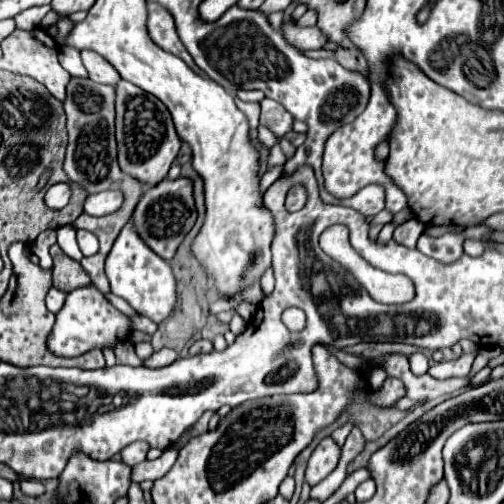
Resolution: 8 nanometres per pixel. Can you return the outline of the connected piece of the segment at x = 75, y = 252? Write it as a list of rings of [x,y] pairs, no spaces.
[[[71,225],[63,227],[61,231],[57,231],[57,245],[75,261],[81,261],[83,259],[83,253],[77,245],[77,237],[75,237],[75,229]]]

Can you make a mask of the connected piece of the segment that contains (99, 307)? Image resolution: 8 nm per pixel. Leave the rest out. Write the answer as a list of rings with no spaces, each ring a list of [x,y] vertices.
[[[93,285],[83,287],[79,291],[67,293],[67,301],[63,309],[57,313],[55,325],[47,337],[47,349],[57,357],[79,357],[89,349],[105,349],[127,341],[131,337],[131,319],[117,311],[103,293],[99,293]]]

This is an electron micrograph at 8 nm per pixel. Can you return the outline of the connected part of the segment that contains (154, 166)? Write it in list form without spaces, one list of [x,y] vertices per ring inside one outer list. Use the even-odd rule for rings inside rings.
[[[123,79],[115,85],[115,107],[117,107],[117,121],[115,121],[117,151],[121,169],[127,175],[139,179],[141,183],[157,185],[161,179],[167,177],[167,171],[181,147],[181,139],[175,131],[169,109],[153,95],[145,93],[143,89]]]

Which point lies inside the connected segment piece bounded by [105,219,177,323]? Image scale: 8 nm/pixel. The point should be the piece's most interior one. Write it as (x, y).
(139, 275)

